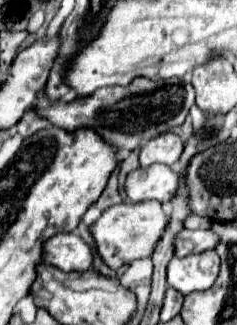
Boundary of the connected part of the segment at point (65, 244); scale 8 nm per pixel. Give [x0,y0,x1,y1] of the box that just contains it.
[43,234,93,270]

